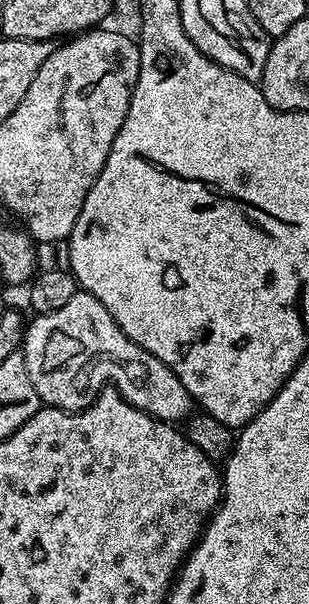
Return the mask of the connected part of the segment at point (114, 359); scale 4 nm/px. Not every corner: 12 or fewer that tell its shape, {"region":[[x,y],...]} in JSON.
{"region":[[77,289],[27,324],[41,404],[82,411],[111,385],[155,419],[194,400]]}

